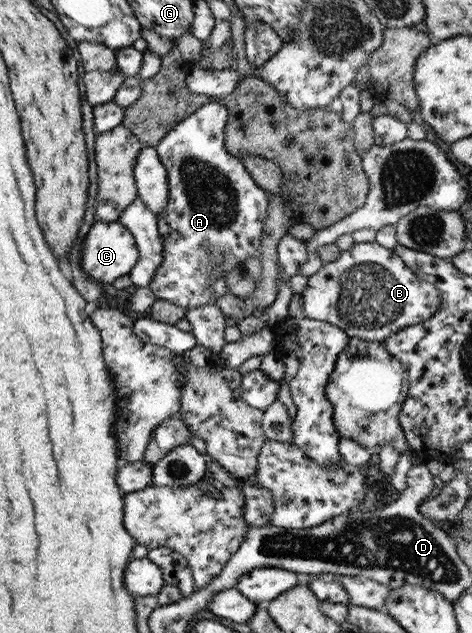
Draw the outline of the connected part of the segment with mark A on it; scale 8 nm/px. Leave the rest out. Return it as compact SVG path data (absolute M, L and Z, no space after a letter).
M214 101L202 104L189 116L179 121L174 127L171 127L154 147L163 168L167 171L167 191L169 191L169 194L167 194L167 206L163 206L163 212L156 217L157 234L161 241L161 257L163 257L163 260L159 262L159 266L157 266L157 270L155 270L155 274L153 274L153 278L151 278L148 287L149 290L153 292L156 299L167 300L172 304L183 306L186 309L209 303L211 284L211 282L209 282L209 273L211 273L209 272L209 269L213 267L213 263L217 263L217 258L215 258L217 253L219 253L219 266L217 267L223 269L223 273L227 274L231 269L234 269L239 266L241 262L247 260L249 255L259 255L259 250L261 250L261 246L259 246L259 237L261 237L261 233L263 233L265 211L267 211L267 203L269 203L269 200L267 200L267 193L251 180L251 176L250 174L247 174L247 171L242 165L242 161L237 157L229 155L227 150L223 147L223 126L225 125L226 119L227 111L221 102Z

